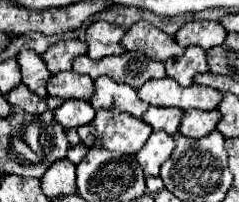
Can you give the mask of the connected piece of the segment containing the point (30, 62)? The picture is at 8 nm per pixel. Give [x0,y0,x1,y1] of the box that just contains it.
[17,49,51,97]

